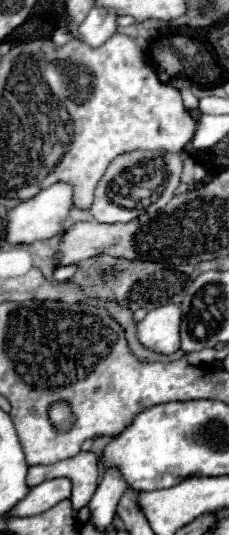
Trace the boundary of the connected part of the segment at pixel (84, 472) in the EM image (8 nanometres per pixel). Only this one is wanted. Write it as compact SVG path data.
M79 452L69 460L63 460L45 468L29 468L27 486L33 488L41 484L45 478L63 478L63 476L71 478L73 482L71 504L73 504L73 510L79 512L83 506L89 504L97 488L97 456L91 452Z

